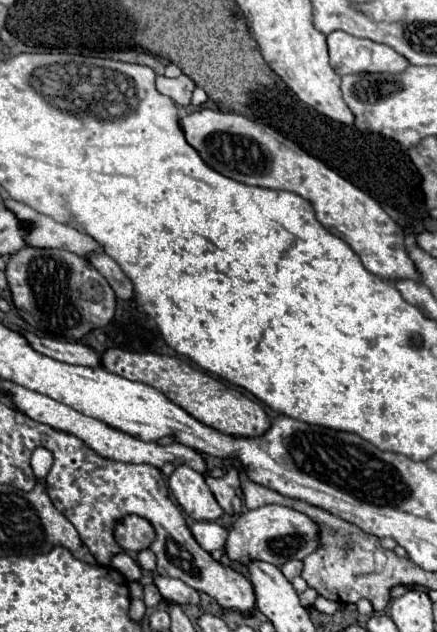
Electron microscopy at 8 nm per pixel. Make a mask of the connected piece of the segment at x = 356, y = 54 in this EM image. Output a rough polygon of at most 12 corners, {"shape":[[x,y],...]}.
{"shape":[[329,33],[329,63],[351,73],[401,73],[409,65],[389,45]]}

